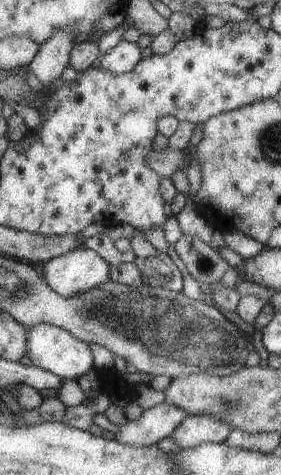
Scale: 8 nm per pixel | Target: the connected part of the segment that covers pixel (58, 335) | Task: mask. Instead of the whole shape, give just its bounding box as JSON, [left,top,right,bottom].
[28,323,100,379]

